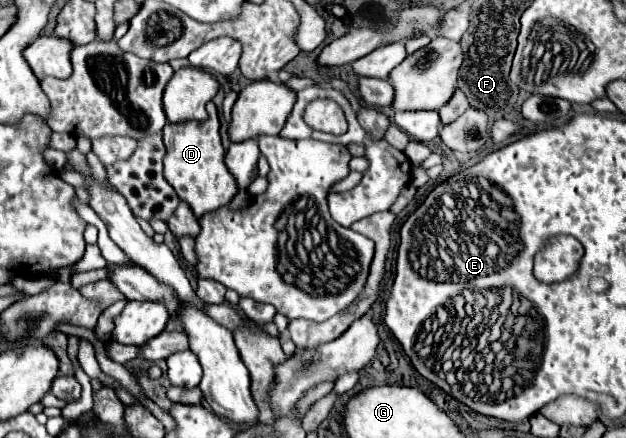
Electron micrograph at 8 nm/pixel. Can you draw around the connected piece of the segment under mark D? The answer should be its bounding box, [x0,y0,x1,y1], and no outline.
[163,102,239,218]

